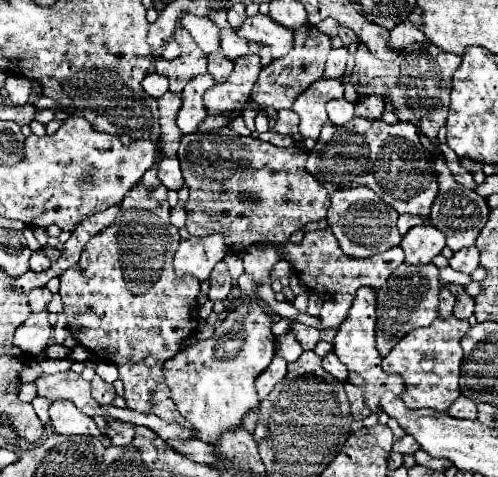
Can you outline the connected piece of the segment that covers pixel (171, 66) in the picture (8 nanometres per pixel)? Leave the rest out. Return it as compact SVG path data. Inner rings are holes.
M177 28L176 41L182 46L182 54L168 62L168 60L158 60L156 62L156 72L164 74L170 78L170 92L178 94L184 90L184 86L198 74L206 74L206 54L196 46L194 38L188 34L188 30Z

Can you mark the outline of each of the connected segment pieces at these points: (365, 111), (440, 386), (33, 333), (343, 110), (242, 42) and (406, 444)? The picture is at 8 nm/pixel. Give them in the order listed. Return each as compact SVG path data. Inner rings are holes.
M360 96L356 102L356 114L358 116L368 116L368 118L380 118L384 110L384 100L376 96Z
M456 316L436 318L432 326L416 328L412 334L406 334L388 356L382 360L382 370L388 374L398 374L404 378L406 392L402 400L408 408L432 408L438 412L446 412L450 404L460 396L458 376L462 362L462 336L470 330L468 320L460 320Z
M48 312L30 314L24 324L16 328L14 334L14 346L18 346L22 352L30 356L38 356L46 350L48 340L52 338L52 326L48 322Z
M336 98L336 100L328 102L326 110L328 110L330 122L338 124L338 126L342 126L354 118L354 104L348 102L346 98Z
M220 10L220 12L216 12L216 14L210 14L210 18L218 24L218 28L220 28L220 32L222 32L222 54L228 58L228 60L236 60L236 58L240 58L240 56L244 56L244 54L248 54L250 52L250 48L248 48L248 40L246 38L240 38L236 32L234 32L234 28L228 24L228 20L226 20L226 12L224 10Z
M406 434L404 438L400 438L400 440L394 442L392 452L400 452L400 454L414 454L418 448L420 448L420 444L418 444L412 436Z

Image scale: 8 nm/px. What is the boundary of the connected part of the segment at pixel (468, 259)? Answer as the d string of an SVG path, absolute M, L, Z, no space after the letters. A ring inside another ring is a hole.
M470 246L470 248L464 248L464 250L458 250L452 258L450 258L450 268L454 268L456 272L464 272L464 274L472 274L480 262L478 262L478 250L476 246Z

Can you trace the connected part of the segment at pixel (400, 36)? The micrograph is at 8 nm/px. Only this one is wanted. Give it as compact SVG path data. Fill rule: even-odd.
M416 8L404 22L400 22L396 28L390 30L388 46L392 50L404 50L414 42L422 42L422 44L428 42L428 38L420 30L420 8Z

